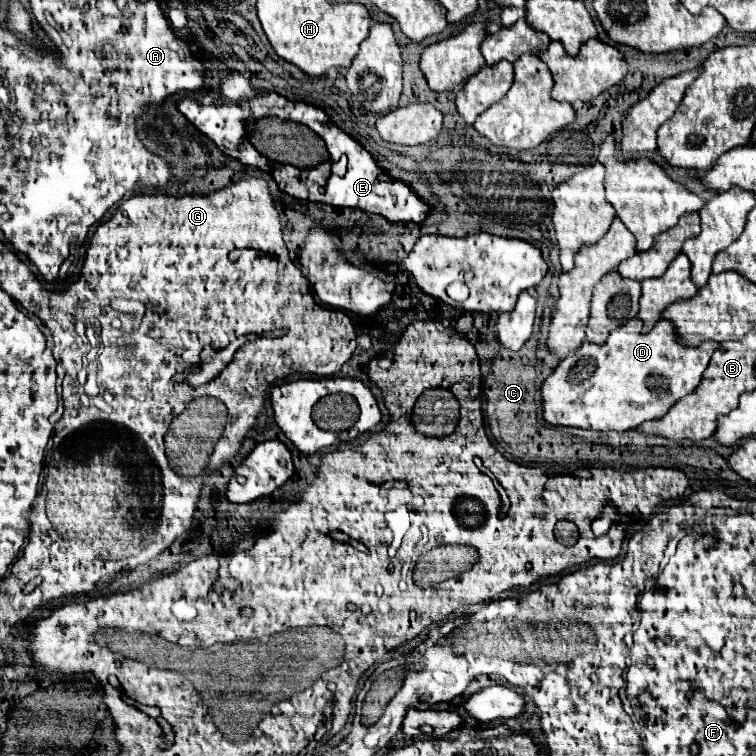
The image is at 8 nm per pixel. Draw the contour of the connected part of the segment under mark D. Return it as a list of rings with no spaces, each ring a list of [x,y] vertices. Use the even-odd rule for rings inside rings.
[[[634,318],[628,320],[618,330],[610,332],[604,344],[592,344],[584,340],[584,344],[566,356],[558,368],[546,378],[542,386],[542,400],[544,400],[544,420],[552,426],[578,426],[590,430],[616,430],[626,432],[638,428],[646,420],[654,420],[664,416],[674,402],[690,394],[702,380],[704,370],[712,354],[716,352],[718,344],[702,344],[702,346],[684,346],[678,342],[676,326],[670,320],[660,320],[650,332],[642,332],[644,322]]]

